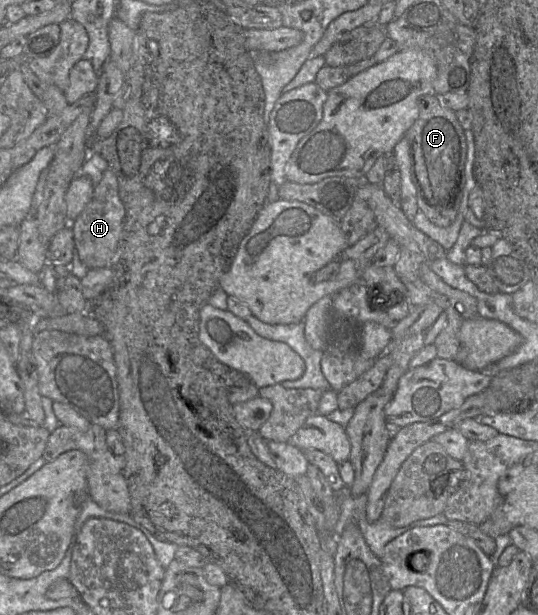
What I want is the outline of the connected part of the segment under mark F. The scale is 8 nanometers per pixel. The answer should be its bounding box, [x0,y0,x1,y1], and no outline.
[404,94,467,227]

